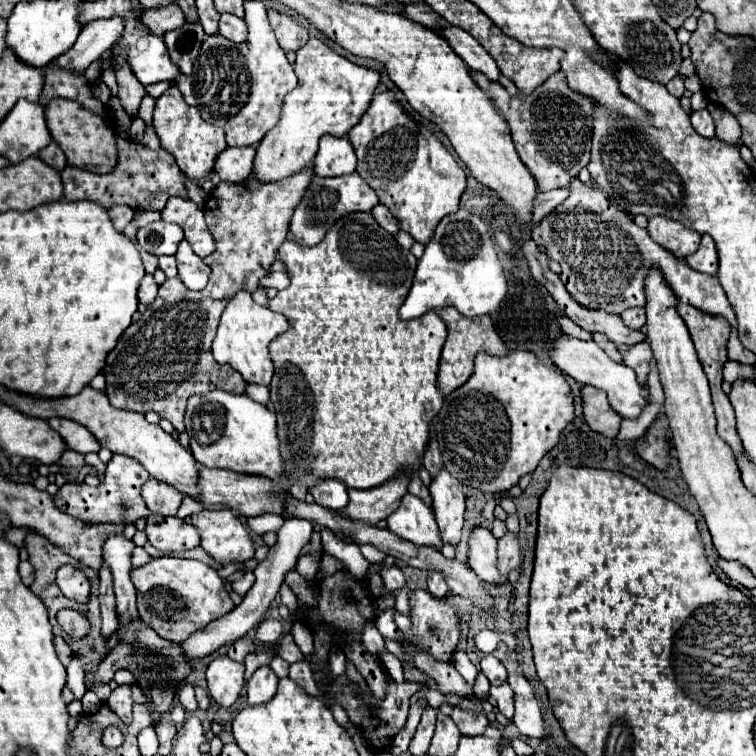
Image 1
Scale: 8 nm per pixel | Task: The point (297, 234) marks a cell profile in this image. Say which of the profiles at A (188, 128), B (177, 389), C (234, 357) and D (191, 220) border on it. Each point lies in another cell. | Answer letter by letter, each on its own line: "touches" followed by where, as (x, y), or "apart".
A: apart
B: touches (297, 205)
C: apart
D: apart

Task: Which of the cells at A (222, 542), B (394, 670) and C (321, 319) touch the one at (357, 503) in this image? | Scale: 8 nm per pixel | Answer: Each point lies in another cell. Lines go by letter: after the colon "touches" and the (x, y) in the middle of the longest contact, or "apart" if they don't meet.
A: apart
B: apart
C: touches (381, 483)

